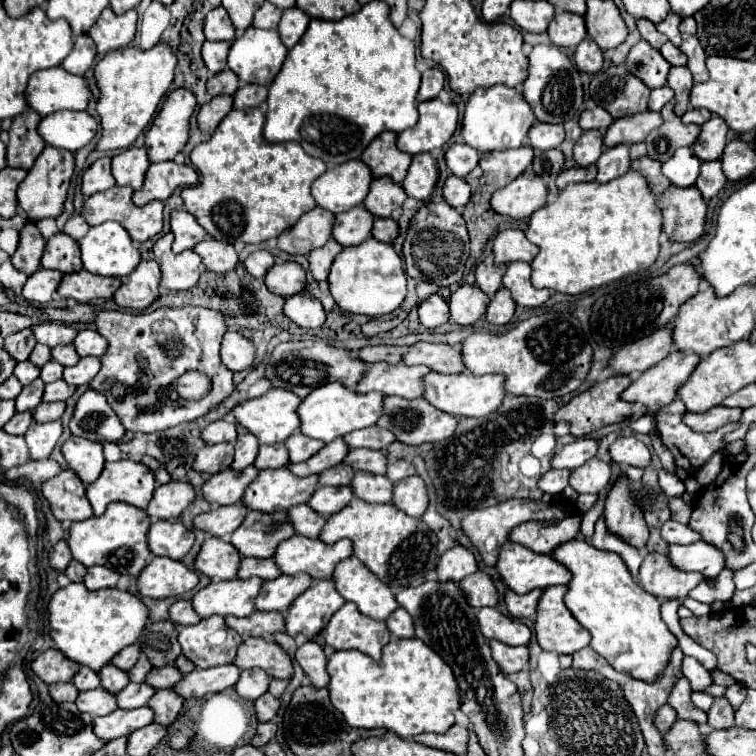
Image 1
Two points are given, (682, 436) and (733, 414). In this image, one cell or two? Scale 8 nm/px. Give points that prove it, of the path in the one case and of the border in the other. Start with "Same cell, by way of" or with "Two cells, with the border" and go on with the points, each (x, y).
Two cells, with the border (687, 412), (683, 416), (684, 425), (687, 425), (692, 431), (700, 433), (716, 431), (716, 429), (724, 427), (729, 422), (740, 422)

